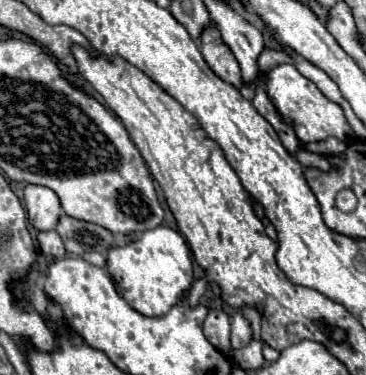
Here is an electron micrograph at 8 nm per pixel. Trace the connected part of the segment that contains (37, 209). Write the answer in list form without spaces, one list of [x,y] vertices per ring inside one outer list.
[[[27,184],[23,198],[29,222],[35,226],[35,230],[53,230],[57,226],[57,218],[63,214],[63,208],[51,188]]]

